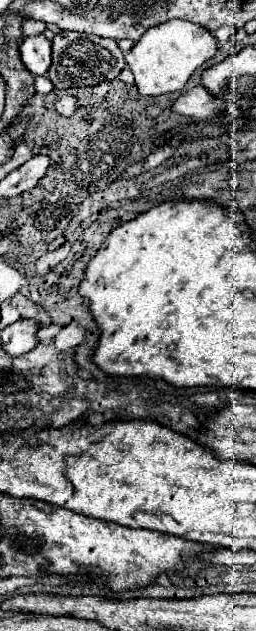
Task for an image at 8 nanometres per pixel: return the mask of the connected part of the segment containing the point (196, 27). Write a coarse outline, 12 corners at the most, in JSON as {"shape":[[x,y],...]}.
{"shape":[[168,20],[126,52],[140,94],[182,90],[214,54],[200,24]]}

